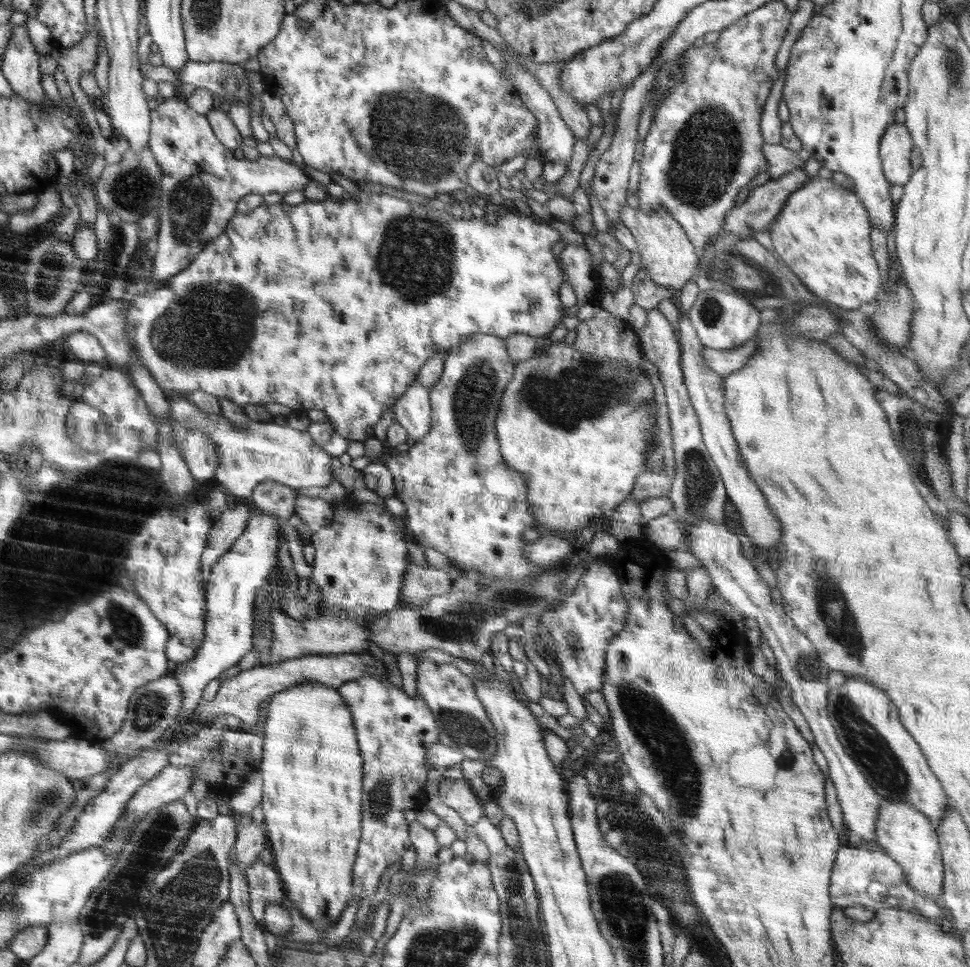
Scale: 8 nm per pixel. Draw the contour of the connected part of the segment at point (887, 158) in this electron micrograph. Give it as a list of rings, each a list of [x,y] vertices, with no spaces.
[[[894,122],[886,127],[879,153],[884,177],[892,185],[905,185],[912,177],[909,160],[913,146],[912,136],[905,124]]]

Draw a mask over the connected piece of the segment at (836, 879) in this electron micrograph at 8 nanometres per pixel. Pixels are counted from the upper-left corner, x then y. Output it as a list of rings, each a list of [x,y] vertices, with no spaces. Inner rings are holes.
[[[862,844],[858,848],[849,845],[841,845],[837,851],[835,862],[831,871],[829,881],[829,895],[831,904],[835,908],[844,908],[848,906],[866,906],[878,911],[886,908],[898,908],[933,919],[943,918],[943,909],[940,903],[932,898],[922,898],[918,896],[912,886],[906,882],[901,870],[900,864],[896,863],[888,854],[885,854],[880,847],[874,845]],[[872,882],[881,882],[886,886],[886,898],[884,900],[871,899],[868,886]]]

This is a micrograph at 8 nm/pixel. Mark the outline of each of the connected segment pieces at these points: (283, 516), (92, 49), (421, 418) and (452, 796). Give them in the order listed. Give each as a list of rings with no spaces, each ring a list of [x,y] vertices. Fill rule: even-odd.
[[[268,479],[257,484],[251,495],[254,510],[274,515],[280,524],[295,514],[298,492],[291,486]]]
[[[93,26],[91,28],[91,32],[87,33],[86,38],[74,44],[74,46],[59,46],[54,45],[50,55],[54,60],[56,60],[57,64],[62,66],[62,70],[64,70],[64,74],[66,75],[66,80],[68,81],[71,91],[73,93],[73,97],[75,98],[75,102],[80,106],[82,112],[84,113],[85,118],[87,119],[87,123],[91,129],[92,138],[93,138],[93,146],[98,151],[95,155],[94,163],[92,163],[89,174],[91,184],[97,183],[101,173],[104,171],[107,163],[104,160],[104,154],[106,150],[106,146],[109,144],[110,140],[106,139],[102,136],[96,116],[95,116],[95,108],[92,103],[92,98],[85,93],[80,86],[80,78],[82,78],[82,74],[84,72],[88,72],[88,70],[92,71],[96,66],[96,60],[98,60],[98,45],[97,45],[97,32],[93,30]]]
[[[415,381],[394,404],[394,422],[400,424],[410,437],[410,443],[423,439],[431,430],[429,392]]]
[[[441,778],[439,786],[441,801],[456,810],[466,825],[473,826],[483,816],[481,800],[464,778]]]

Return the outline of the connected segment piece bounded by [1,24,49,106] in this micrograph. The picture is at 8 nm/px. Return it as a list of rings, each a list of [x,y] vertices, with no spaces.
[[[24,24],[14,30],[2,54],[1,69],[16,94],[40,106],[49,103],[49,99],[42,89],[42,75],[38,69],[40,56],[30,40],[27,26]]]

